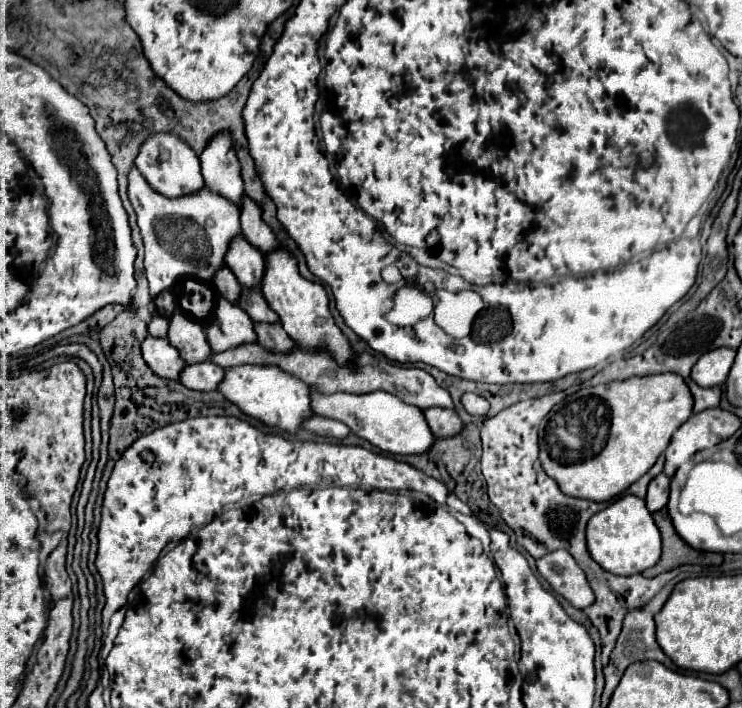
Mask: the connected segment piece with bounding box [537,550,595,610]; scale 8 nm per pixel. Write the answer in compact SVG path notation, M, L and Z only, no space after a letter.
M567 550L549 552L539 558L537 570L549 582L549 586L575 608L583 610L595 602L595 594L585 578L585 572L577 566Z

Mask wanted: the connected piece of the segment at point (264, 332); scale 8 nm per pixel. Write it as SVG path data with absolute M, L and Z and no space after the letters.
M255 324L255 332L261 346L267 350L281 350L281 354L285 354L285 350L291 350L293 346L293 340L283 332L281 324Z

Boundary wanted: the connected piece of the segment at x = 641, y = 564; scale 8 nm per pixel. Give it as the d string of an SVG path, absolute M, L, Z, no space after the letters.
M633 494L617 498L611 506L597 512L587 524L587 548L593 560L607 572L619 576L633 576L657 564L661 556L661 534L655 526L645 500Z

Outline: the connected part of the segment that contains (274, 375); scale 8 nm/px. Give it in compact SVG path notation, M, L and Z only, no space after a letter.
M237 366L225 372L225 380L219 386L219 392L233 402L243 414L261 420L269 428L279 428L289 434L297 434L303 428L303 422L309 420L315 412L311 408L309 386L301 380L285 374L275 366Z

